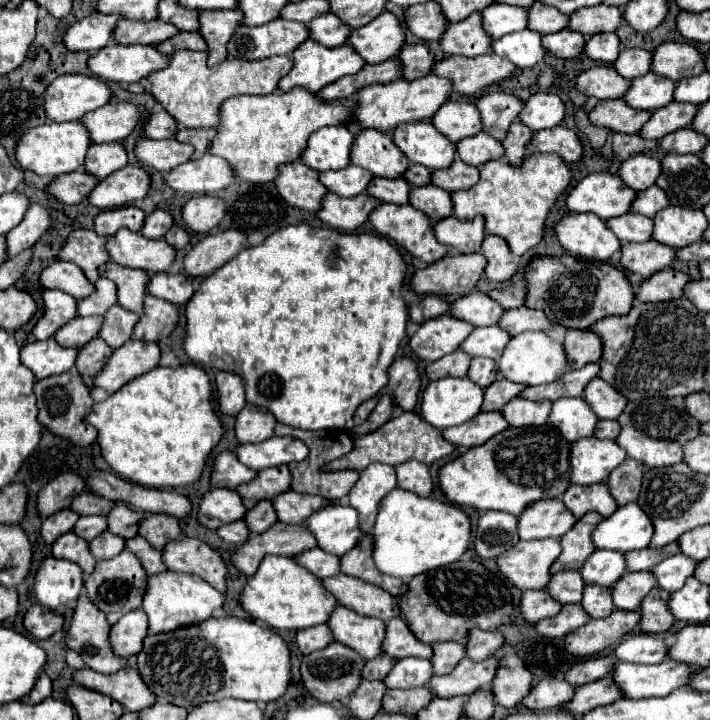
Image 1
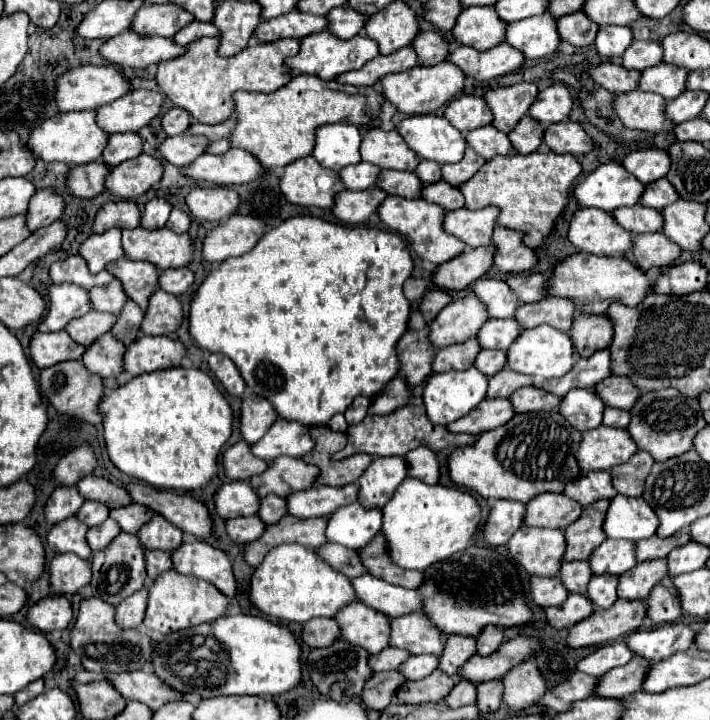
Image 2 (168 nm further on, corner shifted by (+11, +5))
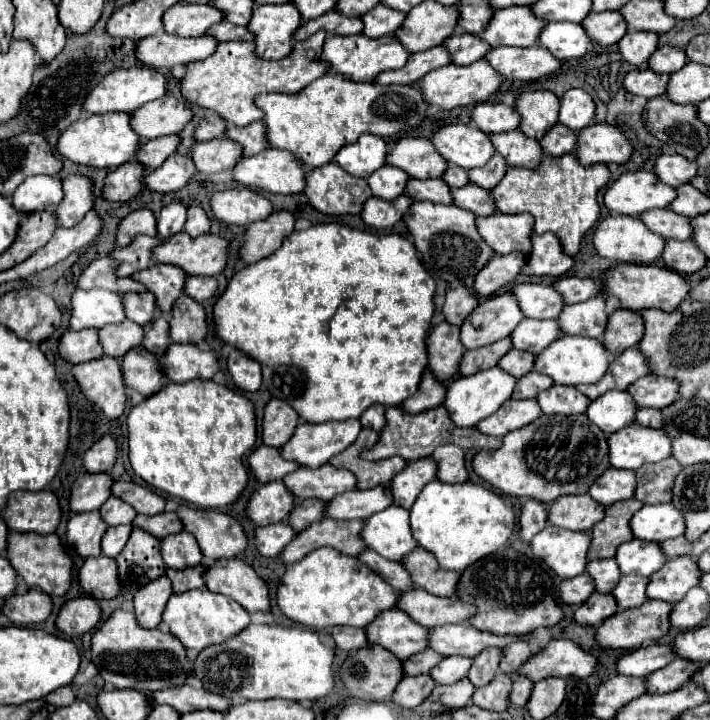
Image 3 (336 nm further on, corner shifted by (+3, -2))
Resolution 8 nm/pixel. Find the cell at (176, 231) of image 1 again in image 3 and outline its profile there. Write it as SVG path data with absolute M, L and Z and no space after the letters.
M199 205L189 207L189 217L187 217L187 223L185 223L185 231L191 237L197 237L197 235L207 233L209 227L211 227L211 221L209 221L207 213Z

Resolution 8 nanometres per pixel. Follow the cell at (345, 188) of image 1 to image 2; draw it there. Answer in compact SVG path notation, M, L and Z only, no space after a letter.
M359 162L357 166L345 166L339 178L347 190L365 190L377 182L379 168L369 162Z

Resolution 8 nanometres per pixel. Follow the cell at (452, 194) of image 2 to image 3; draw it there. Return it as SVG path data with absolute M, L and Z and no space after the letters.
M469 183L465 187L453 189L451 193L453 193L453 199L455 199L457 207L469 209L477 217L489 217L489 215L497 213L497 207L495 207L495 201L493 201L489 189L481 189L477 185Z

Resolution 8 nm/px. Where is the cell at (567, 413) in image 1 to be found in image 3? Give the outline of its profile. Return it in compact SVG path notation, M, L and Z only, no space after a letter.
M607 391L605 395L591 401L587 415L607 435L613 435L619 429L635 423L637 409L639 407L629 391Z

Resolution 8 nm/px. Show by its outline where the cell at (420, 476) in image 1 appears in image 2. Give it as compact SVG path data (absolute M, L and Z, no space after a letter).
M419 446L411 450L407 456L403 456L407 462L407 476L413 476L425 484L437 484L439 480L439 464L435 458L435 452L431 452L425 446Z

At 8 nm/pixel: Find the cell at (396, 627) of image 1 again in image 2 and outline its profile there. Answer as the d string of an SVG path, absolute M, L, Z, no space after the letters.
M423 612L405 614L391 620L389 646L407 650L409 654L441 654L445 644L445 634L441 634Z

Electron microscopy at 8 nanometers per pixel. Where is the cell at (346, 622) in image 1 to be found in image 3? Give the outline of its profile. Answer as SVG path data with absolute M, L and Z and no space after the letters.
M389 609L367 625L369 643L379 643L397 659L405 661L427 649L429 629L417 625L405 611Z

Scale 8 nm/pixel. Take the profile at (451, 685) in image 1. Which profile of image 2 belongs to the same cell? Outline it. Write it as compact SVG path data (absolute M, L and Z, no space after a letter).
M523 636L513 638L509 642L503 642L493 652L493 656L475 654L473 658L469 658L469 662L465 662L465 666L461 668L459 678L469 680L473 684L503 678L505 672L509 672L515 664L519 664L521 660L525 660L539 648L541 648L541 644L535 638L523 638Z

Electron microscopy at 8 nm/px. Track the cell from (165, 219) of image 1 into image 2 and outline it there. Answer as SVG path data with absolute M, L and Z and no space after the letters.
M153 198L145 204L143 216L141 216L141 226L148 230L163 228L169 218L169 212L171 212L169 202L165 202L163 198Z

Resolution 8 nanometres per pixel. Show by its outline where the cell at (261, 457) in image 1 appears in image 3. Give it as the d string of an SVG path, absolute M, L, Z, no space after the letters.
M329 421L321 425L299 423L293 437L281 447L281 453L285 459L297 461L303 467L321 467L321 465L327 465L333 455L345 451L357 439L359 431L361 431L359 421Z

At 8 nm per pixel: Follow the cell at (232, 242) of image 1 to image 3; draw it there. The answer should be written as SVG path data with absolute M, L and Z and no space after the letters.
M275 211L263 221L255 221L245 231L241 245L241 259L245 263L257 263L263 257L275 253L283 239L295 229L295 217L289 211Z

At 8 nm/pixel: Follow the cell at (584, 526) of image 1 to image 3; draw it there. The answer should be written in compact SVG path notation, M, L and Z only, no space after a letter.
M637 499L617 501L615 505L611 505L605 513L605 519L591 529L593 543L589 549L589 559L615 557L617 547L633 539L633 533L629 529L629 517L633 517L633 513L641 507L643 503Z

